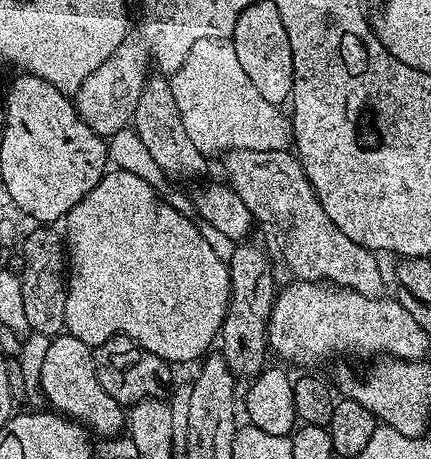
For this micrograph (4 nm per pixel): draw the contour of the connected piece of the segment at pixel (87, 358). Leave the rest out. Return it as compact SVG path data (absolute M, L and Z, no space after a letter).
M58 334L52 337L42 362L41 395L47 404L49 402L50 409L84 426L94 437L119 437L126 427L127 416L122 405L117 404L103 386L99 386L93 348L74 336Z

